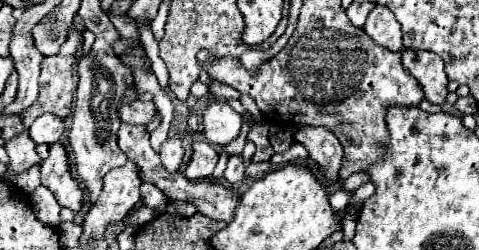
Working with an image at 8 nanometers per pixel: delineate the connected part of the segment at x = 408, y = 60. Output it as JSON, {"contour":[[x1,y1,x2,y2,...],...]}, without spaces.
{"contour":[[403,50,403,66,417,78,423,86,425,100,431,104,443,104,447,98,447,74,443,70,443,60,435,52]]}

